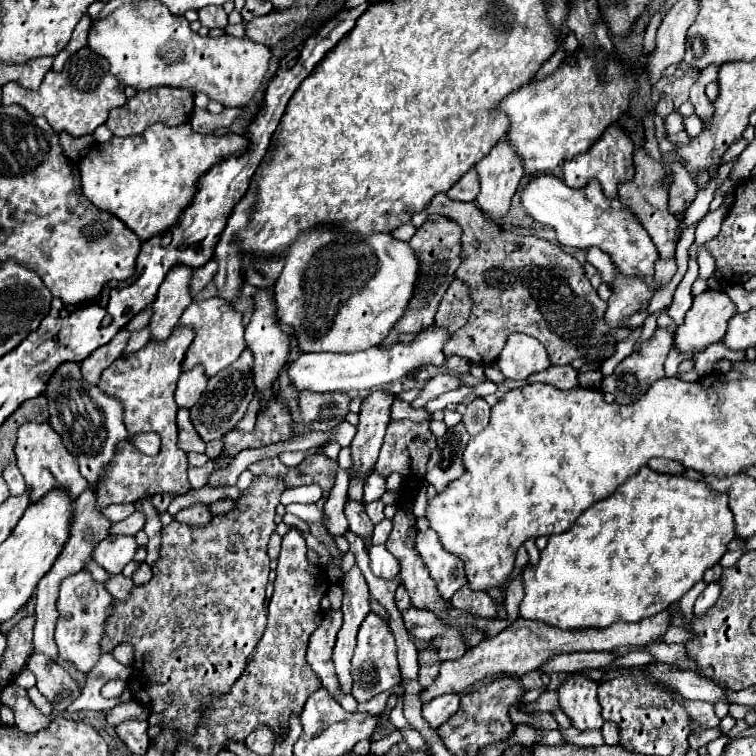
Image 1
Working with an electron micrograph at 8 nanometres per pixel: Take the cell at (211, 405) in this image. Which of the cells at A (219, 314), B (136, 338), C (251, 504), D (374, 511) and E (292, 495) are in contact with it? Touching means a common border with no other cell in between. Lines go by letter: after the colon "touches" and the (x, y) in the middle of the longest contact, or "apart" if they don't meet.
A: touches (230, 364)
B: apart
C: apart
D: apart
E: apart

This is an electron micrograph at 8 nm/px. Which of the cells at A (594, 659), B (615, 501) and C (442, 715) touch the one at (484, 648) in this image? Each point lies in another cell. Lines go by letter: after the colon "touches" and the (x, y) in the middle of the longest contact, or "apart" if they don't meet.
A: touches (573, 652)
B: touches (591, 628)
C: touches (441, 695)

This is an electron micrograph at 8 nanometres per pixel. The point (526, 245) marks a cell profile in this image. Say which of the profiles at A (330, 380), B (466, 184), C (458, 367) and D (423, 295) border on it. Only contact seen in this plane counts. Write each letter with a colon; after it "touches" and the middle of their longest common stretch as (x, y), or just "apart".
A: touches (443, 347)
B: touches (458, 201)
C: touches (460, 357)
D: touches (460, 238)

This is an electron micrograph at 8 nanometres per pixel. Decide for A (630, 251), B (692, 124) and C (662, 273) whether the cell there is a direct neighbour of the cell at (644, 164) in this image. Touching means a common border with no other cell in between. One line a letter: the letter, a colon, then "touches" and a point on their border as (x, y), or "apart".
A: touches (640, 225)
B: apart
C: touches (665, 260)

